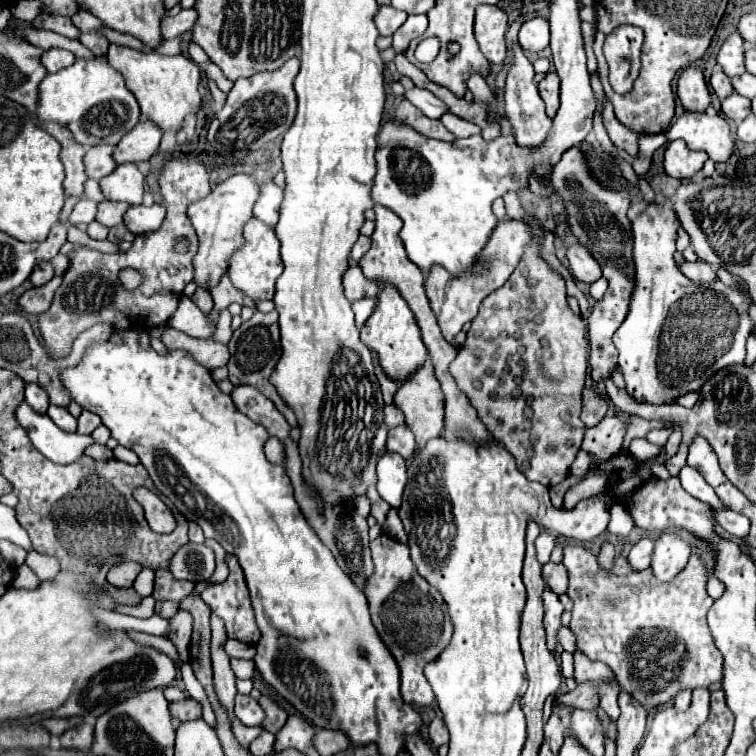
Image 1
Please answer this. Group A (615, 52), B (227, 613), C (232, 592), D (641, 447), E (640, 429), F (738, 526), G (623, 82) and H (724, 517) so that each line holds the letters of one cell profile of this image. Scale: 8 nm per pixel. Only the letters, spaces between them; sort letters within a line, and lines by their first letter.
A G
B C
D
E
F H

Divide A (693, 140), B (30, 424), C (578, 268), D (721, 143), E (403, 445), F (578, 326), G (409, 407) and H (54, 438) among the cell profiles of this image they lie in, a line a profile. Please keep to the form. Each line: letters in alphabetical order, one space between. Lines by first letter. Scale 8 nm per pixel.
A D
B H
C
E
F
G

